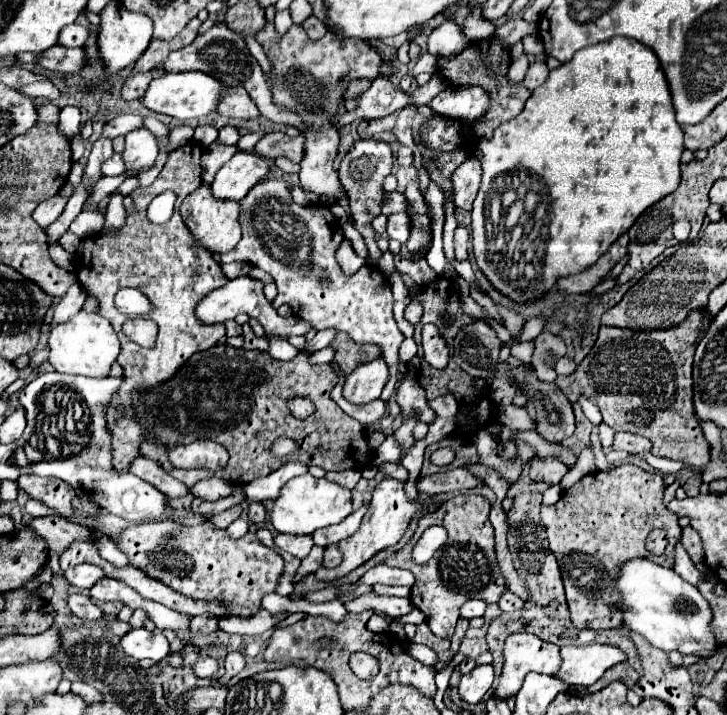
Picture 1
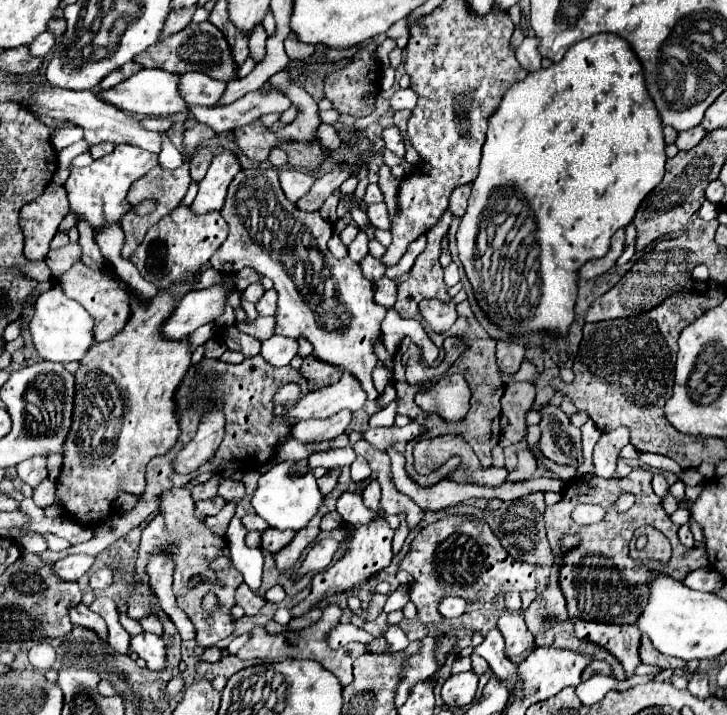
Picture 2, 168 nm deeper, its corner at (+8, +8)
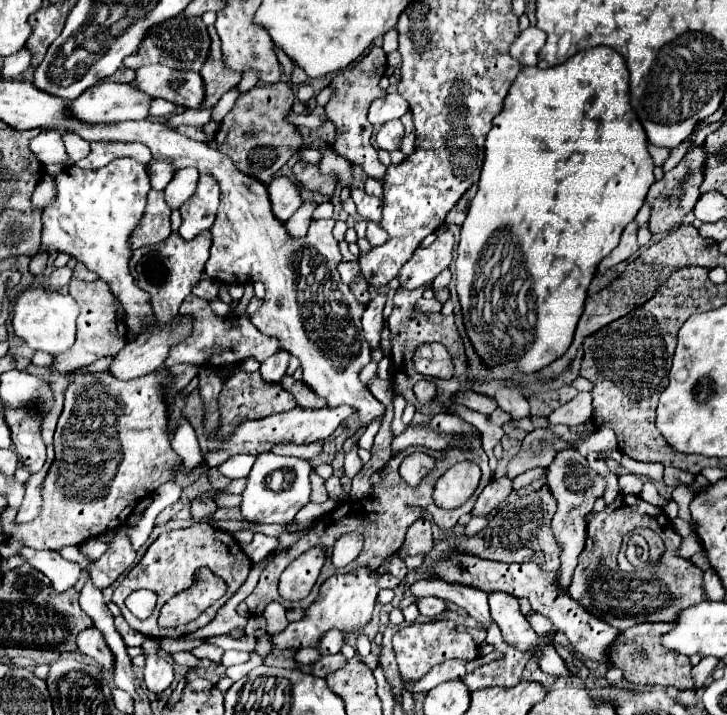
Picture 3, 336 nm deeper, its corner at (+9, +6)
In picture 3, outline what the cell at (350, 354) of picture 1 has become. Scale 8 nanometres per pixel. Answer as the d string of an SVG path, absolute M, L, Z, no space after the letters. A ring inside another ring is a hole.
M284 376L282 378L282 386L286 390L290 390L296 398L296 404L302 408L322 408L326 406L326 400L320 398L312 388L308 388L302 380L294 380L292 376Z

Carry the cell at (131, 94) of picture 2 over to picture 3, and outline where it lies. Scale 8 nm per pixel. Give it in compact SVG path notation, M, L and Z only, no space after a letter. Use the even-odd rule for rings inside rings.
M98 82L98 86L92 86L82 94L82 98L76 98L70 102L70 110L76 118L82 122L120 122L120 120L144 120L148 118L152 98L136 88L134 84L114 84L114 82Z

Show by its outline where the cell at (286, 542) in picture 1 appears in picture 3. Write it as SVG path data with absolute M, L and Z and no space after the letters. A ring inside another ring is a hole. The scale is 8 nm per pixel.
M254 534L254 540L244 548L244 554L252 560L252 562L260 562L266 558L268 552L278 550L280 540L272 538L272 536L264 536L264 534Z

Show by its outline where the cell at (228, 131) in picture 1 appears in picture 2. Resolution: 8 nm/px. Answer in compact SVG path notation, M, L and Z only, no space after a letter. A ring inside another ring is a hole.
M201 148L199 154L191 158L191 162L189 162L189 174L191 174L191 180L193 182L199 184L203 180L205 172L207 172L207 168L211 164L211 158L213 156L211 156L211 150L209 148Z

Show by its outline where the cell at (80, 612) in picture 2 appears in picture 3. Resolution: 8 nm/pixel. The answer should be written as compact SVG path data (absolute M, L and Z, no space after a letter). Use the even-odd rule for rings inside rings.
M90 626L86 630L82 630L76 638L78 642L78 650L90 658L94 658L104 670L110 672L110 662L112 662L112 654L110 648L106 646L100 630L96 626Z

